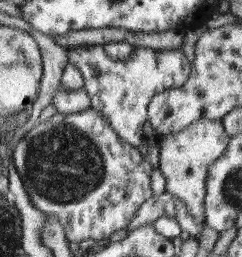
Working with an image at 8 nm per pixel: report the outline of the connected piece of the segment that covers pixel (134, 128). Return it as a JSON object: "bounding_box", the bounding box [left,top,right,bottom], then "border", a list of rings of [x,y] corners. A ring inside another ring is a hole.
{"bounding_box":[67,45,194,147],"border":[[[77,45],[67,48],[68,64],[74,65],[84,80],[83,87],[92,99],[92,108],[101,112],[126,143],[134,143],[136,147],[150,147],[160,144],[166,134],[155,131],[146,115],[148,103],[154,94],[182,87],[186,79],[193,73],[194,63],[190,63],[190,55],[186,51],[153,51],[144,47],[135,47],[133,53],[125,61],[114,61],[106,55],[103,45]]]}

